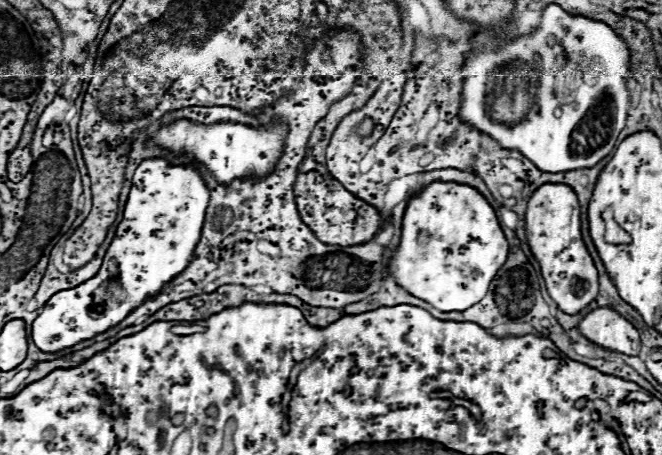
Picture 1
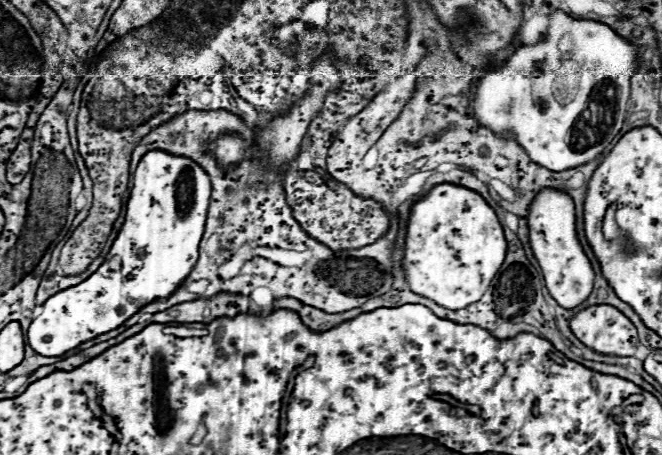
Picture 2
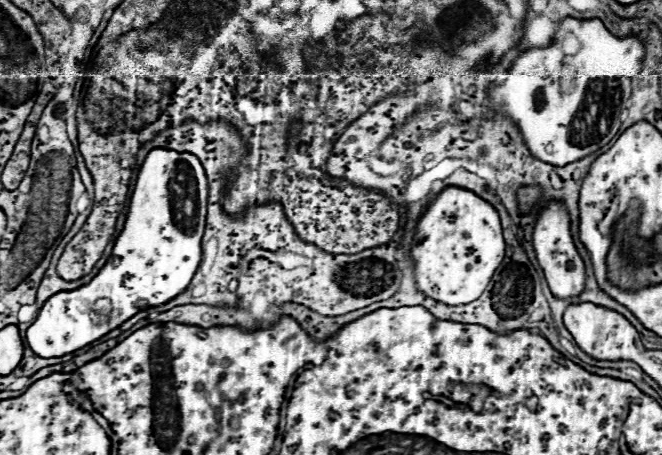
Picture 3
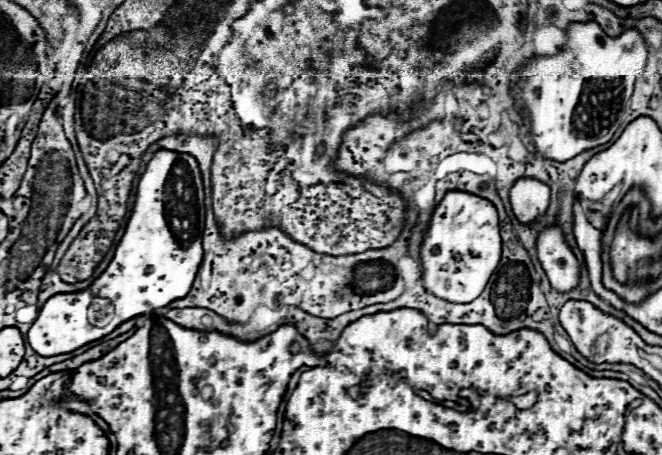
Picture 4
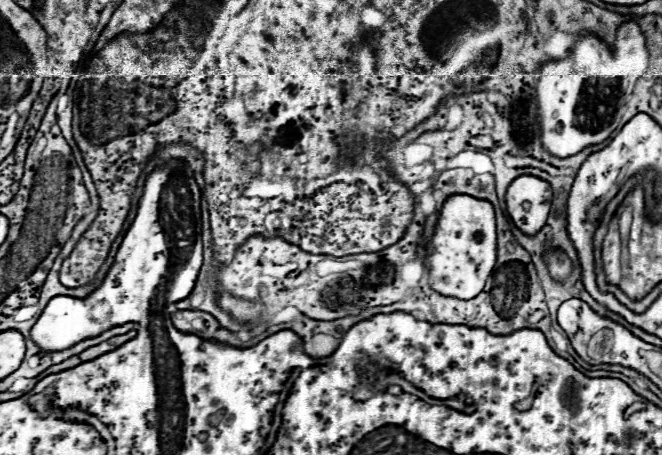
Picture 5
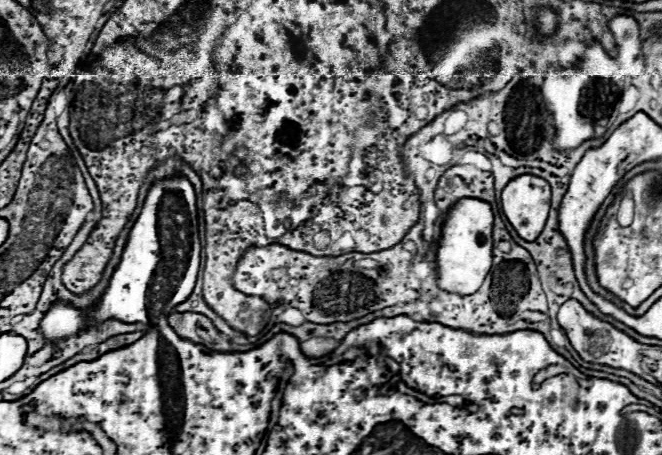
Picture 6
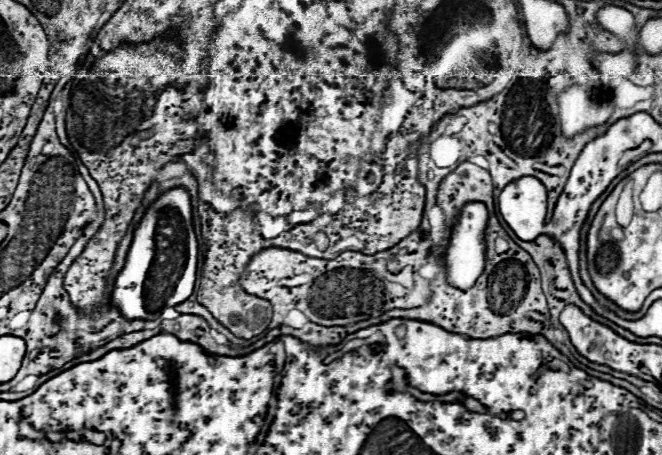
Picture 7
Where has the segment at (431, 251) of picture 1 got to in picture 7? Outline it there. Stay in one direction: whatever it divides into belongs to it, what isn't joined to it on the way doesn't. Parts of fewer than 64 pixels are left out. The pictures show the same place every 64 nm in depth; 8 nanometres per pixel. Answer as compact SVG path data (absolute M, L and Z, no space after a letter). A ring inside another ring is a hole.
M468 202L462 206L456 224L452 226L448 248L442 256L446 266L446 280L458 290L470 290L486 266L486 226L488 226L488 208L484 202Z

